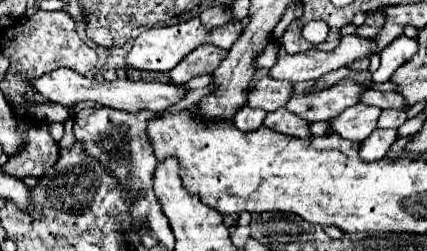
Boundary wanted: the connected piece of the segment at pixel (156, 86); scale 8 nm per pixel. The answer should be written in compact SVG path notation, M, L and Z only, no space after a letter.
M60 67L35 79L33 87L45 95L49 101L61 103L63 107L73 107L75 103L83 103L83 101L93 101L97 105L105 105L105 107L113 107L113 109L121 109L121 111L143 111L149 109L151 113L163 113L167 111L171 105L179 103L185 95L187 89L175 85L175 83L161 83L161 81L129 81L129 79L117 79L117 81L97 81L97 79L87 79L83 75L79 75L77 71L71 71L67 67Z

